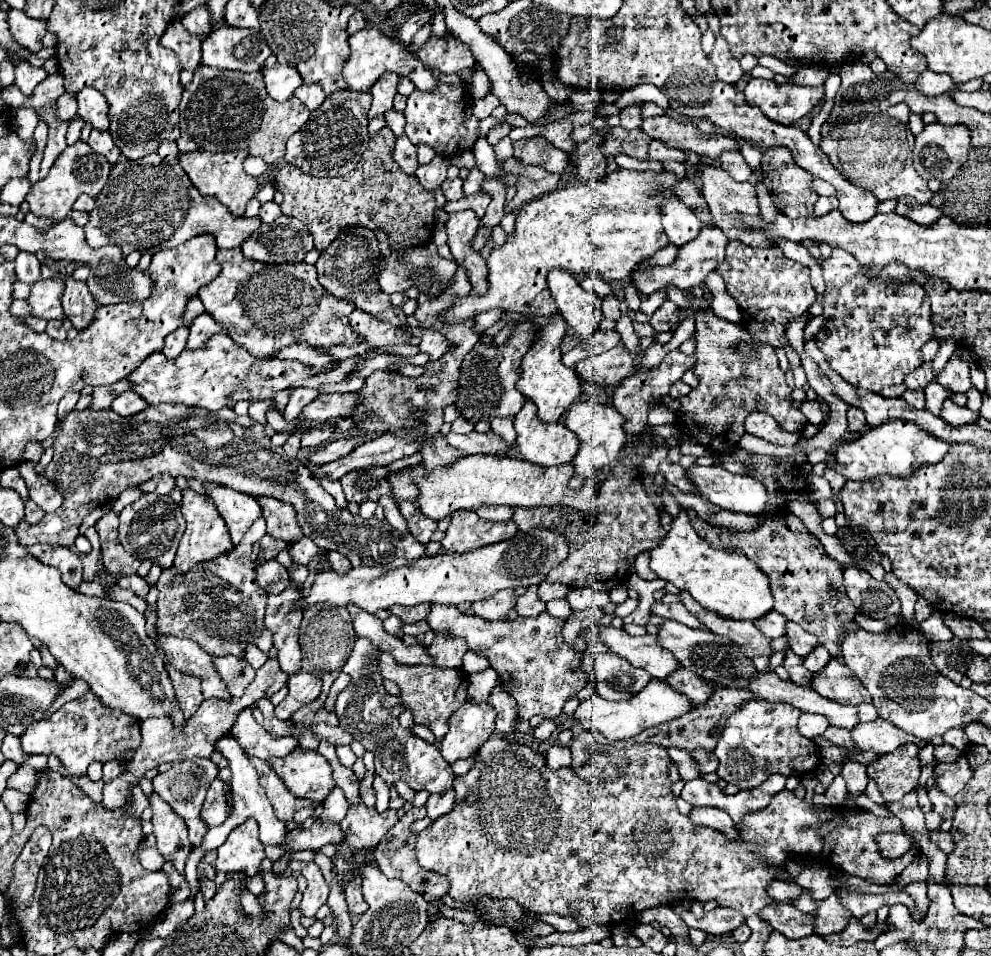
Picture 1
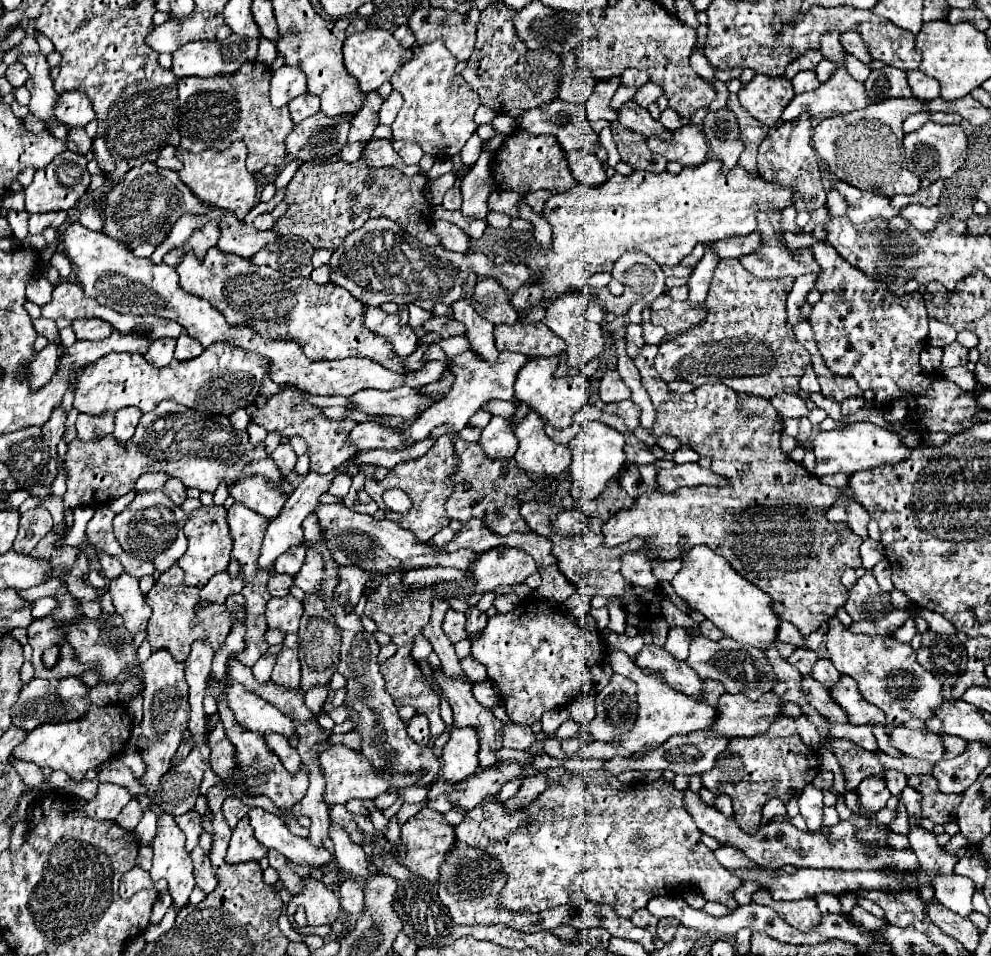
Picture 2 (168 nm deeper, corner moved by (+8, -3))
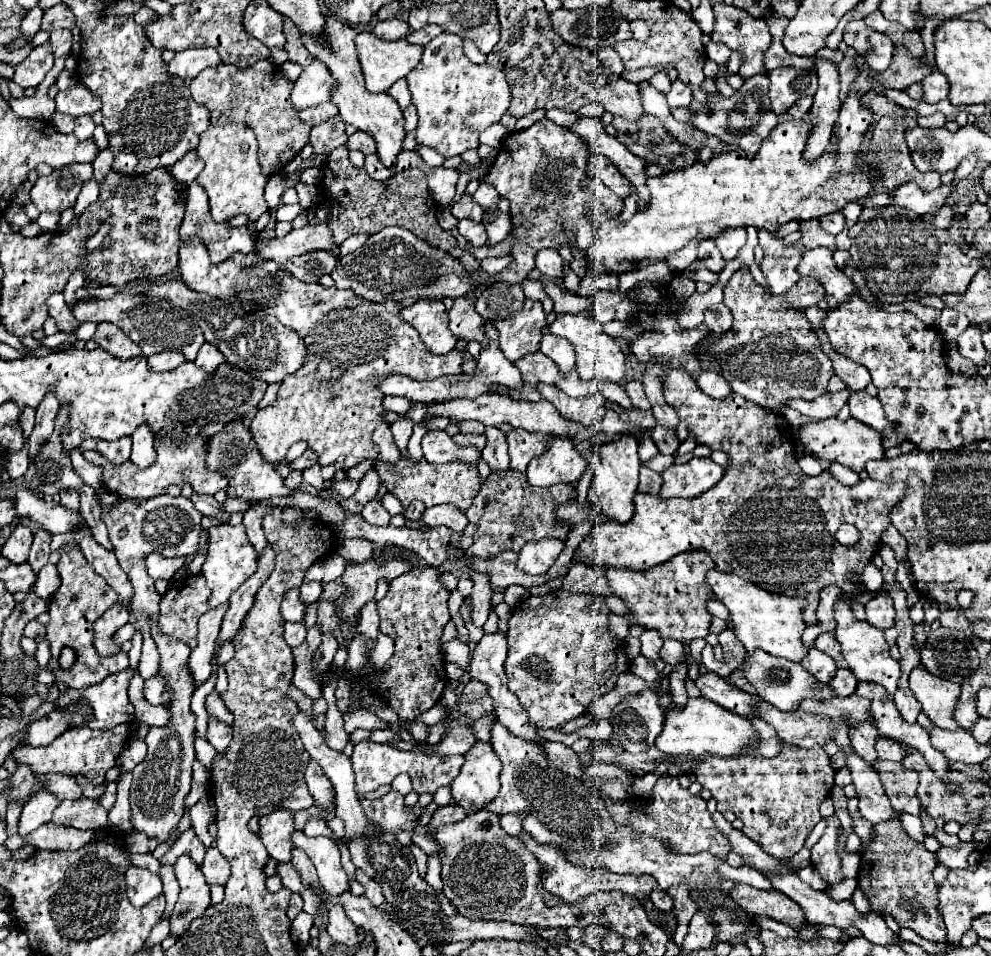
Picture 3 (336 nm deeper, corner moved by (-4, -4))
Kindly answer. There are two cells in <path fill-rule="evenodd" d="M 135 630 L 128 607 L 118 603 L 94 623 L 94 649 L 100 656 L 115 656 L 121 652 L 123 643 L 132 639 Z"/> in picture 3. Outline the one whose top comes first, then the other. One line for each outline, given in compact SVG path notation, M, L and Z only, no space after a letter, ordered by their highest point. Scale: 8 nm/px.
M120 603L112 606L112 609L107 610L101 618L98 618L93 625L93 646L97 654L103 657L119 654L121 647L113 642L113 636L117 630L131 620L132 615L128 607Z
M133 621L127 622L127 624L123 625L117 632L115 632L115 636L113 636L113 642L116 642L119 647L123 645L127 640L132 639L136 627L134 626Z

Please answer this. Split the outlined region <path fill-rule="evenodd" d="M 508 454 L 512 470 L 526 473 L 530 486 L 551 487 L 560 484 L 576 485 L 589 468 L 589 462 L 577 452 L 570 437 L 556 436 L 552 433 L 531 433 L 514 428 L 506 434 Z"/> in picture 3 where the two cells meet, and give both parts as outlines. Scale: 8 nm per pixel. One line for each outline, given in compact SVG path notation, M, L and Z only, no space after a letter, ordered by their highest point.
M518 428L508 432L506 441L511 469L526 473L533 458L541 457L554 438L556 435L552 433L531 433Z
M556 436L541 457L533 458L526 478L530 486L576 485L589 466L589 462L575 449L570 437Z

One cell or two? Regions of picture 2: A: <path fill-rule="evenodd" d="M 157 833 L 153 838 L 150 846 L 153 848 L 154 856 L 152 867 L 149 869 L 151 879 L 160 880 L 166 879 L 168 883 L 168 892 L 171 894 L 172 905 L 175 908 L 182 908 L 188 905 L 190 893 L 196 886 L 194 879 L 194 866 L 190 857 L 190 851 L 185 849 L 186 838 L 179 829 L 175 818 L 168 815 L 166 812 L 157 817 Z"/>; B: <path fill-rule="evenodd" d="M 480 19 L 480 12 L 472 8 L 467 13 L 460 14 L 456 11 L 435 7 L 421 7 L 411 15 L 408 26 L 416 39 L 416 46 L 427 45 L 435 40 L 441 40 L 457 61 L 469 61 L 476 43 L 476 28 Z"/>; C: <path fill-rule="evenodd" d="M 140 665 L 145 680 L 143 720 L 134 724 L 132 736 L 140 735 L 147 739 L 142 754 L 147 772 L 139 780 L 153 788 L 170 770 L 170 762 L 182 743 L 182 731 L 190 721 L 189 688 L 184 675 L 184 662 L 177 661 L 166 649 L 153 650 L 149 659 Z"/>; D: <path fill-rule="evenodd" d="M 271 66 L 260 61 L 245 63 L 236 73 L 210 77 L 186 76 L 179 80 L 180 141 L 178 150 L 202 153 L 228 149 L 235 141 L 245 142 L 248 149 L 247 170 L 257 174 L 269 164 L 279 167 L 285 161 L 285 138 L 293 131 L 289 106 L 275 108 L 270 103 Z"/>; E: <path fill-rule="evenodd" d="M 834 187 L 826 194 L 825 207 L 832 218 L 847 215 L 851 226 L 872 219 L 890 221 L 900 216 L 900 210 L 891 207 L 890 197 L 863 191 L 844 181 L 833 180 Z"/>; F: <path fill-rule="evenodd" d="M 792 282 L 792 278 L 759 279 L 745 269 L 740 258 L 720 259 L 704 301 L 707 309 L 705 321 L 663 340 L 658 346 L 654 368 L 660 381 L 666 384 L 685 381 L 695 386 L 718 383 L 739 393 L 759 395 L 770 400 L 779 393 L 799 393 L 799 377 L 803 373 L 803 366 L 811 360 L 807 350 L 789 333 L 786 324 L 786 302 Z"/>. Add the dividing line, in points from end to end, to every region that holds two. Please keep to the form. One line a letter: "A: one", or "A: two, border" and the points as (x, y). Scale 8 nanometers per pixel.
A: one
B: one
C: one
D: one
E: two, border (833, 188), (844, 199), (846, 213)
F: one

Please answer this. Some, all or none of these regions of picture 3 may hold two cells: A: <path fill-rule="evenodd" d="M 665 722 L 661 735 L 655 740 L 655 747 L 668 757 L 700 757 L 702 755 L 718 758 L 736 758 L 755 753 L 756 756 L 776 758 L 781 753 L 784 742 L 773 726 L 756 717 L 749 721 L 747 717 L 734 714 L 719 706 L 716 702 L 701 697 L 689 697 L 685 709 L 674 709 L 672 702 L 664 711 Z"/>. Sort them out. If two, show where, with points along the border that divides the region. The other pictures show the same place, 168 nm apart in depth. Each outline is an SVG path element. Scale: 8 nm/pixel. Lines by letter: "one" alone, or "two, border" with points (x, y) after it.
A: two, border (752, 721), (752, 725), (760, 733), (759, 744), (754, 752)

